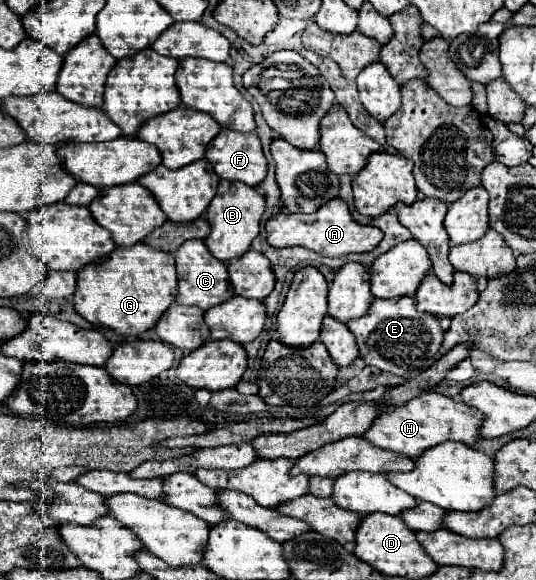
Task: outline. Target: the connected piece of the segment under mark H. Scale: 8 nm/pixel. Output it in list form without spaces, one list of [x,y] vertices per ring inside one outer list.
[[[423,393],[401,407],[385,409],[383,415],[375,419],[375,423],[363,437],[375,447],[397,451],[411,459],[417,459],[425,449],[431,449],[445,441],[459,441],[473,447],[481,437],[479,435],[481,423],[483,423],[483,413],[477,411],[475,407],[459,403],[439,393]]]

